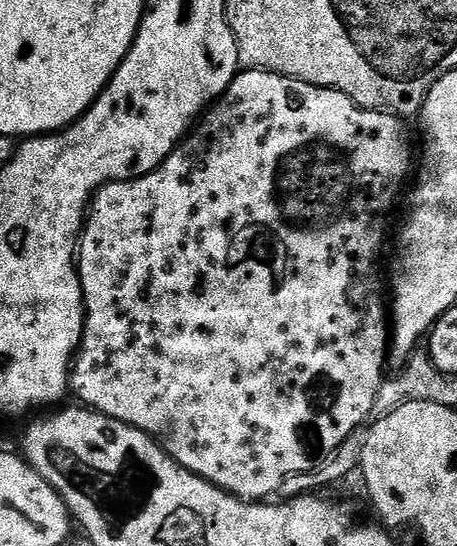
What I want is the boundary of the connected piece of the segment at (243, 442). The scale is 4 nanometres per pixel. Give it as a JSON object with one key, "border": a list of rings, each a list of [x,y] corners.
{"border":[[[239,71],[234,81],[227,86],[226,93],[201,117],[197,125],[198,132],[197,128],[191,131],[160,167],[143,176],[137,176],[135,180],[117,180],[115,184],[105,184],[94,193],[78,242],[78,277],[82,283],[82,293],[86,303],[86,325],[82,335],[82,347],[75,355],[70,373],[73,395],[78,395],[82,399],[79,401],[85,407],[153,436],[158,441],[158,445],[180,466],[242,500],[265,501],[273,497],[270,496],[273,492],[275,495],[281,489],[284,478],[325,464],[347,438],[359,431],[358,427],[365,420],[371,419],[370,411],[382,388],[384,379],[382,371],[386,368],[386,360],[388,361],[388,296],[384,291],[383,277],[382,280],[378,277],[378,263],[382,260],[382,247],[386,244],[386,219],[389,218],[390,211],[393,210],[394,203],[402,192],[402,183],[410,172],[410,140],[406,137],[406,128],[402,124],[405,123],[399,117],[392,116],[389,112],[373,112],[362,108],[356,102],[352,102],[352,98],[331,88],[317,88],[303,80],[281,76],[278,72]]]}

